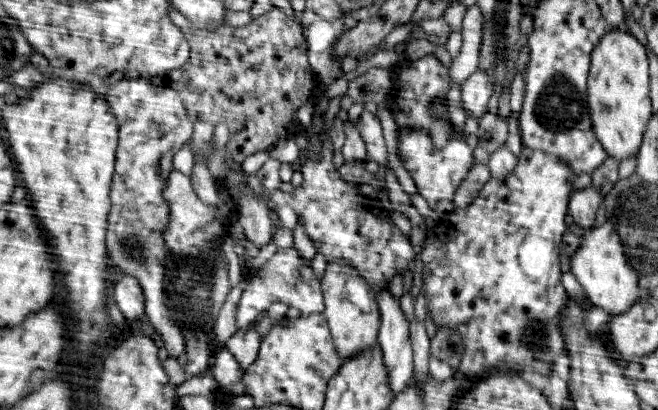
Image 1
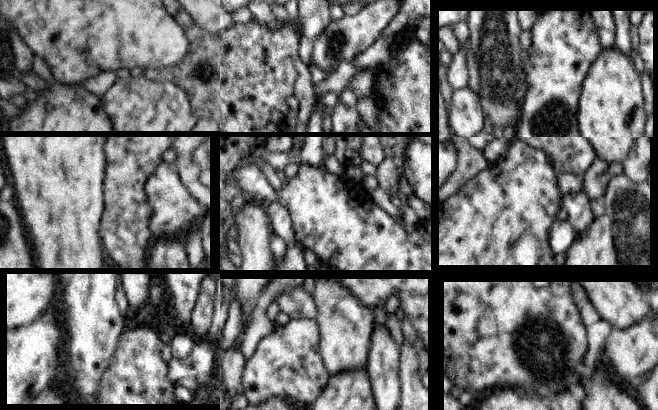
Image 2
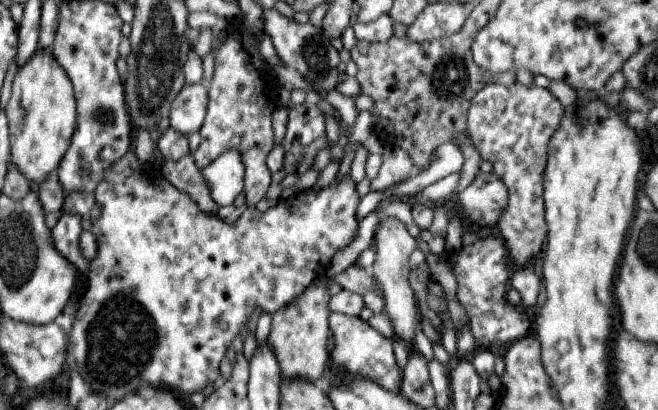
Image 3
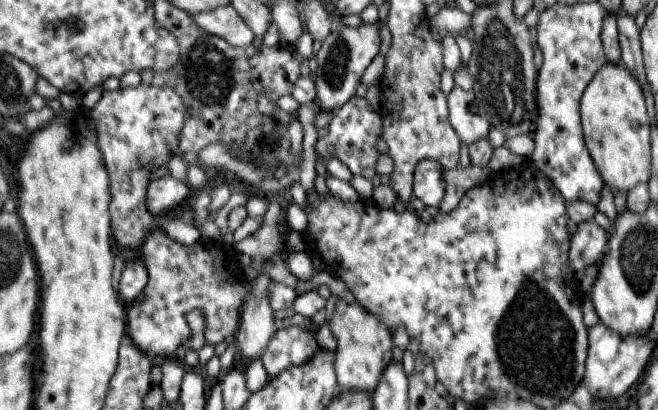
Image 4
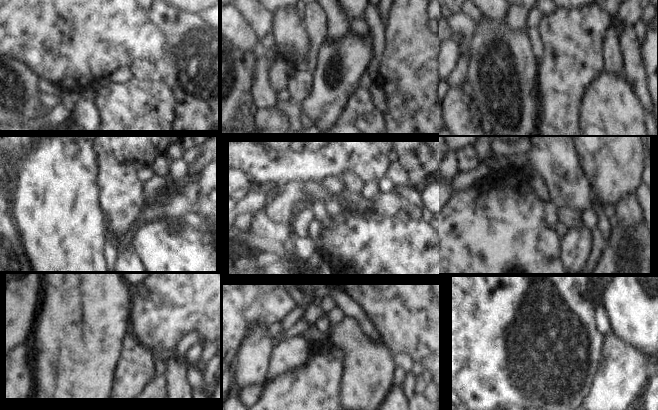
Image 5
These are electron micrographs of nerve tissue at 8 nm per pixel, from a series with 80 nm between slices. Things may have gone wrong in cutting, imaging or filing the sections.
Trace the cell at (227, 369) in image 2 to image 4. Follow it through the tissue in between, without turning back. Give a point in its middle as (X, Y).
(236, 393)

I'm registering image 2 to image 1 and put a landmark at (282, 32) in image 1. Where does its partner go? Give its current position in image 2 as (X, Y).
(273, 27)

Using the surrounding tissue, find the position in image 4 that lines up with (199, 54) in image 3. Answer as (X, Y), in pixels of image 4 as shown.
(458, 54)

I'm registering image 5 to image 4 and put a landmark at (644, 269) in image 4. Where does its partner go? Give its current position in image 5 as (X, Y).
(635, 268)

